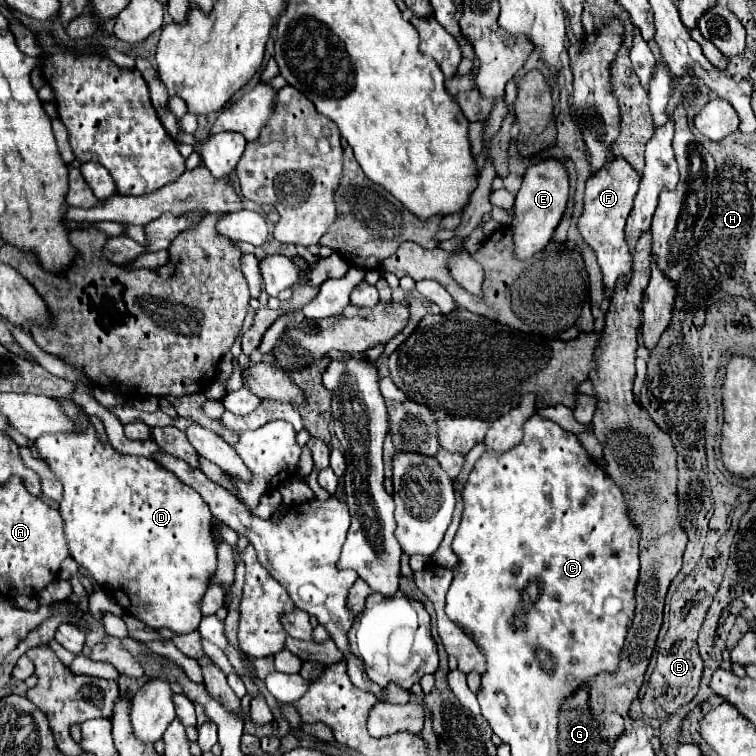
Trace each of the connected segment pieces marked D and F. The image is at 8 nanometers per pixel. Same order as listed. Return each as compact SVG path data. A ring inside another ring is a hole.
M58 398L62 410L74 420L74 432L46 434L34 442L34 450L62 482L64 496L60 514L64 518L66 538L72 558L86 568L92 578L126 610L150 628L170 628L176 634L194 632L202 620L200 600L208 580L216 570L216 542L212 538L212 512L198 492L182 484L170 470L144 456L122 456L110 448L110 442L98 440L94 428L86 424L74 400Z
M612 160L608 166L598 170L594 176L586 180L586 192L584 192L584 210L578 218L578 232L584 238L586 244L594 250L598 264L604 274L604 288L616 288L620 276L622 284L628 282L628 274L632 272L632 258L628 252L628 244L624 240L624 226L634 202L634 196L638 192L640 174L630 168L626 160Z

